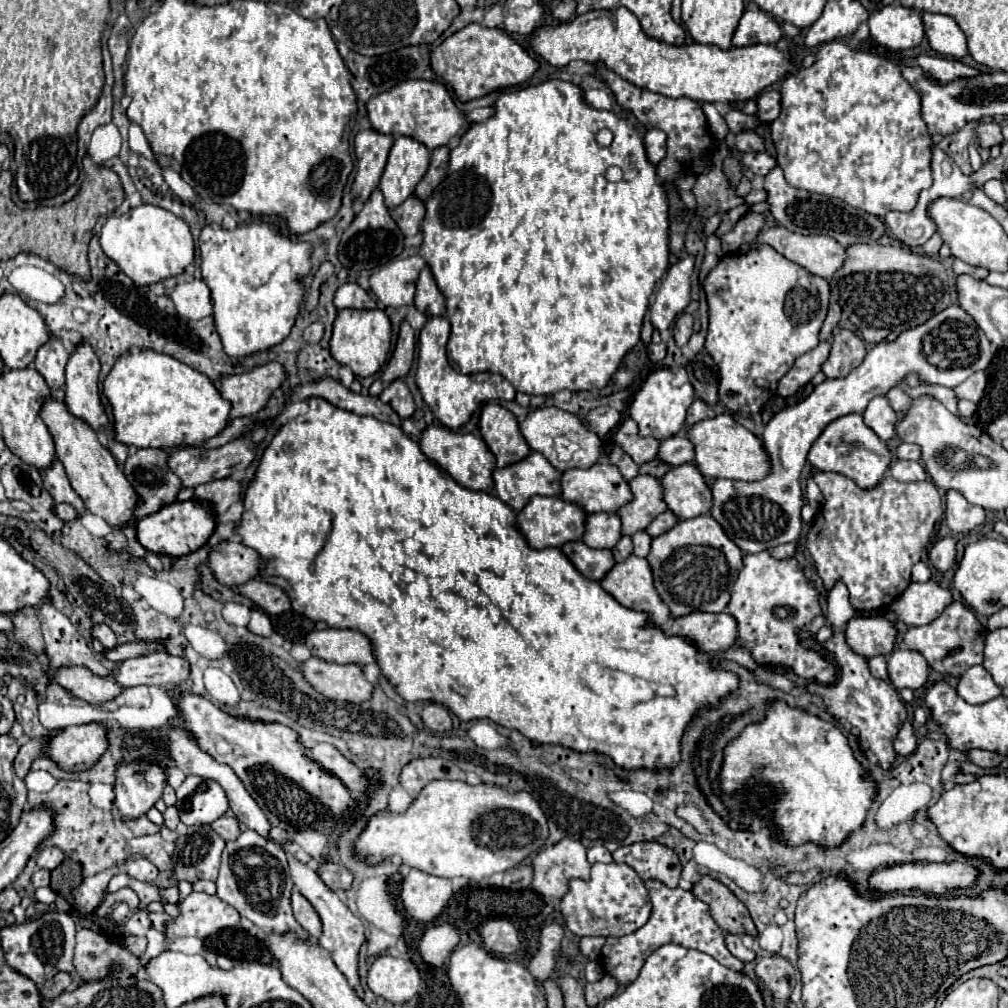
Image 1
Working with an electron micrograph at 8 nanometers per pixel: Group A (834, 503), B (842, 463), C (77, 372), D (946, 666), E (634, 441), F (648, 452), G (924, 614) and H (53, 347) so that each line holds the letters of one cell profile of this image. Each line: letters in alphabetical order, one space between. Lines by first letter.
A
B
C
D
E F
G
H

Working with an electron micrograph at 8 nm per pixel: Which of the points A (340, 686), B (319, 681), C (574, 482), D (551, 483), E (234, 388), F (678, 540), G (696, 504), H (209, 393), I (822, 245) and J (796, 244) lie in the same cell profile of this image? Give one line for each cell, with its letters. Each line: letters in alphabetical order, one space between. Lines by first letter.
A B
C
D
E
F
G
H
I J

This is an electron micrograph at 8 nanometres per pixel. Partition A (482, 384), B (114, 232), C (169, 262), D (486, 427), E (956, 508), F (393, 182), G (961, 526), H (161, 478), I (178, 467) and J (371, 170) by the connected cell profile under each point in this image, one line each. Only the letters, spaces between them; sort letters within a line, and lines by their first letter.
A
B C
D
E G
F
H
I
J

